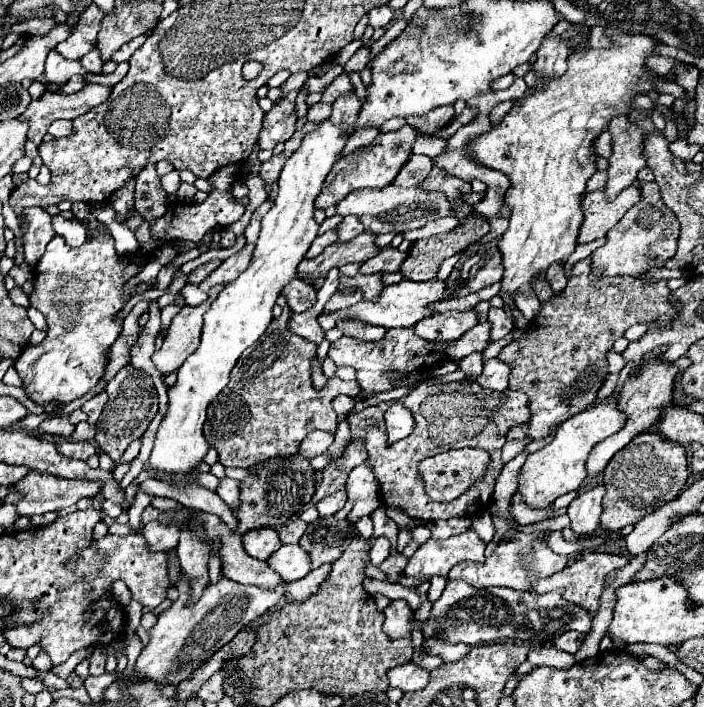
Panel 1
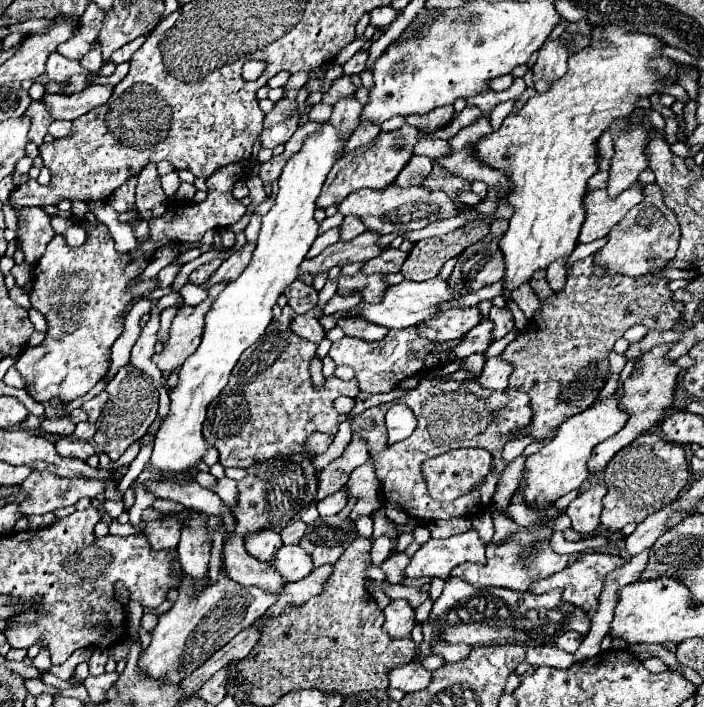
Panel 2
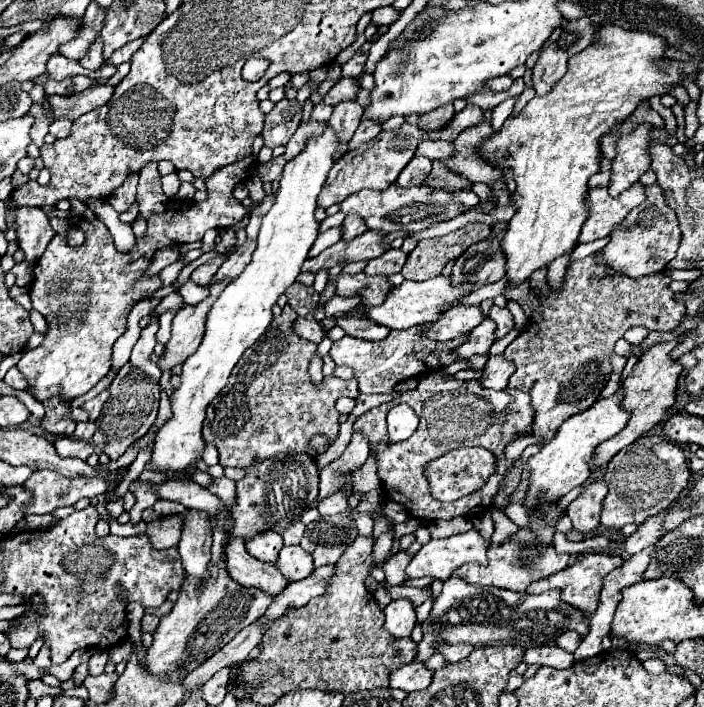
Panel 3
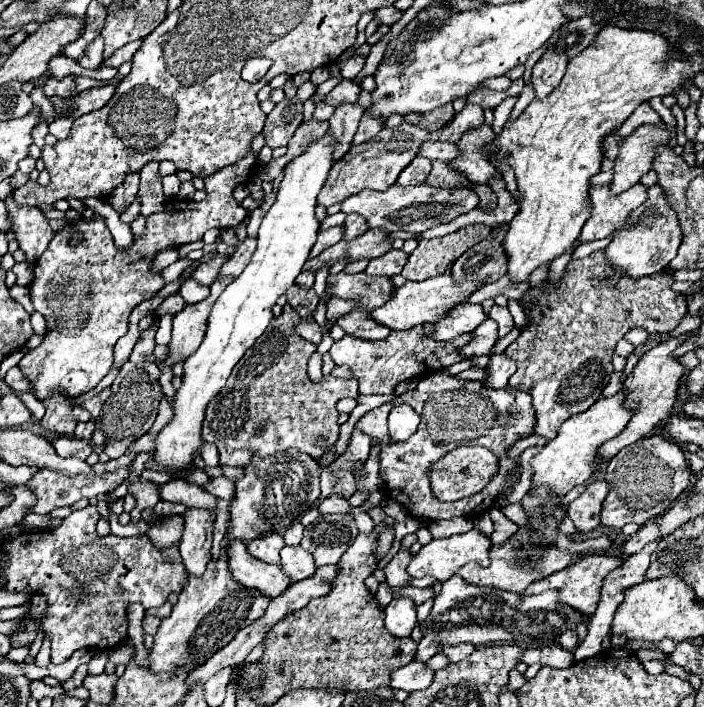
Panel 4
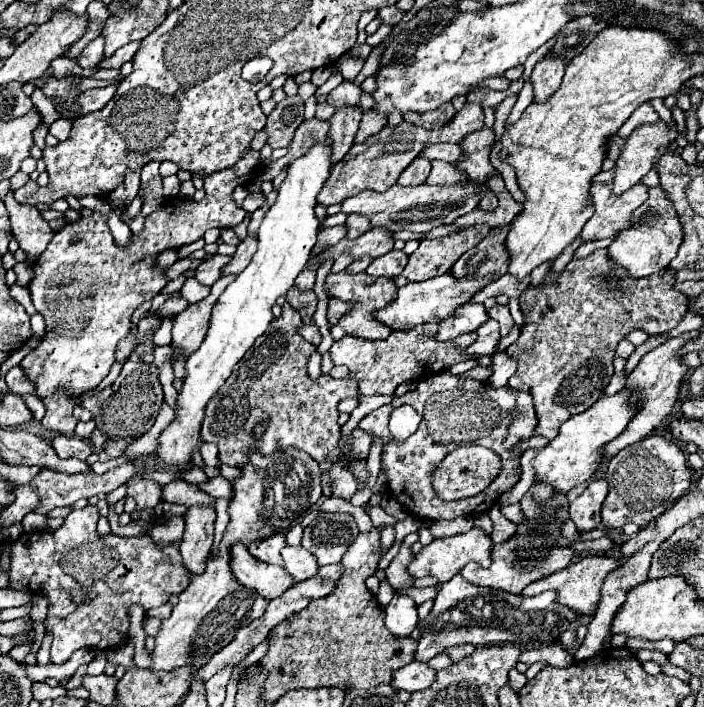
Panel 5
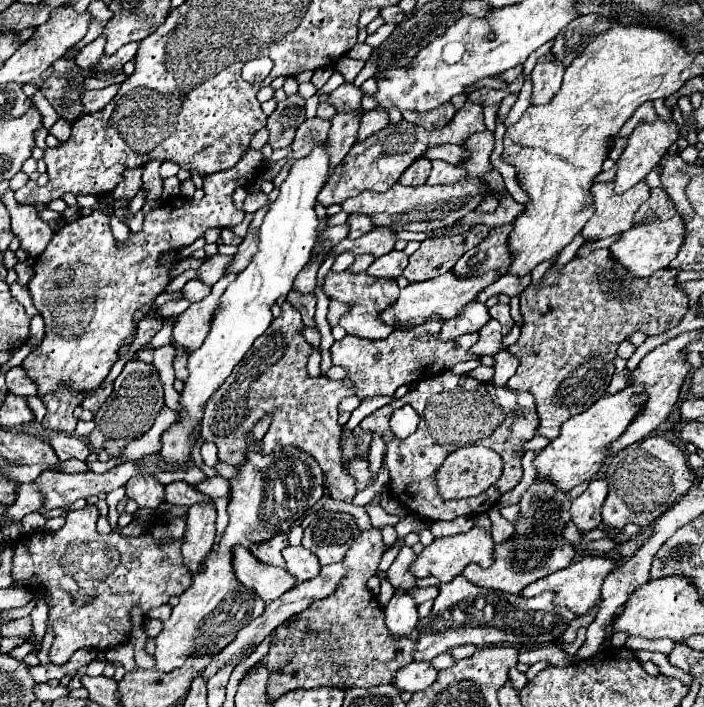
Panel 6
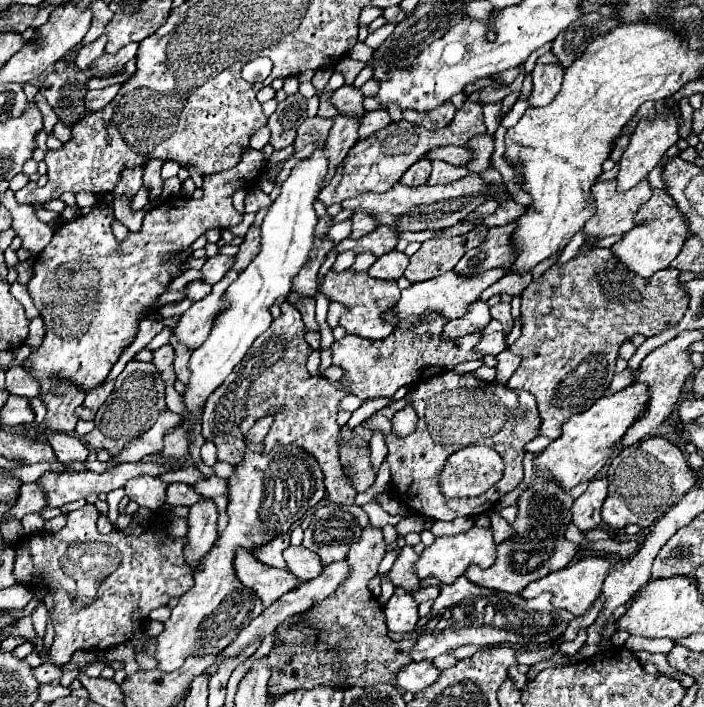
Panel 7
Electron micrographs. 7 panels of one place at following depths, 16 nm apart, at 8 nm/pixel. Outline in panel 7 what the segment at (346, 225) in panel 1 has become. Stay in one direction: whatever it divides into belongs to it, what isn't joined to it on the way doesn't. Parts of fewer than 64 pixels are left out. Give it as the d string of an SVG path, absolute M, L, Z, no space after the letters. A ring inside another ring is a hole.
M352 214L352 216L350 216L350 222L352 222L350 238L360 238L360 236L372 232L372 228L378 226L378 224L372 220L372 216L364 216L364 214Z

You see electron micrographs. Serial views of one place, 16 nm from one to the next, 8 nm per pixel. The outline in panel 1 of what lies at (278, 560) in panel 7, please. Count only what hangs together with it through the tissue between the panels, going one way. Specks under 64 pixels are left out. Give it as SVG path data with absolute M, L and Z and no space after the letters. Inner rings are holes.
M256 528L244 534L242 538L244 542L244 550L248 556L254 556L258 560L266 560L272 552L276 552L276 548L280 548L280 540L276 530L272 528Z

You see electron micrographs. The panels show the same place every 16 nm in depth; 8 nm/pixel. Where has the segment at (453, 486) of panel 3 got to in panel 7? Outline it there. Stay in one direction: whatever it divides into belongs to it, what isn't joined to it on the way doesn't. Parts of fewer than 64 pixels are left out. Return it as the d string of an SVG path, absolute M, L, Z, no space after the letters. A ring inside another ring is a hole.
M480 444L466 446L466 448L455 452L444 462L444 467L439 476L441 492L446 498L476 497L478 494L486 492L492 484L496 484L500 480L502 470L504 470L504 462L502 462L500 454L496 450L480 446Z

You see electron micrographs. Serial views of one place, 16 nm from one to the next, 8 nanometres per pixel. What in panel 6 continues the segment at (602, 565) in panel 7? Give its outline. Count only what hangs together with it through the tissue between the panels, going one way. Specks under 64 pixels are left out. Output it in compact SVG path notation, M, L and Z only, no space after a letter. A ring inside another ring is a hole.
M586 556L586 558L582 558L580 562L570 564L570 566L564 568L564 570L558 570L556 574L550 574L550 576L546 576L546 578L542 578L542 580L536 580L534 584L528 584L528 588L524 588L524 592L522 592L522 596L538 596L538 594L544 592L544 590L552 590L552 592L556 592L554 602L556 602L558 606L566 606L566 608L570 608L576 616L582 616L582 614L590 612L590 610L596 606L596 602L598 602L598 598L600 598L602 582L604 582L606 574L608 574L610 570L614 570L614 568L616 568L616 562L610 560L610 558Z

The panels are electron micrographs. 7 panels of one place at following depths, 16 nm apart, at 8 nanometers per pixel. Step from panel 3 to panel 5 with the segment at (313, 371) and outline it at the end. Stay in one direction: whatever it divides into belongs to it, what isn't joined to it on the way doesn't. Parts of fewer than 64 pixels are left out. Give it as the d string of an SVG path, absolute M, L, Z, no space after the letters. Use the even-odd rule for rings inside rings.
M315 351L309 358L307 371L310 378L313 380L318 379L322 376L321 361L322 356L318 351Z

